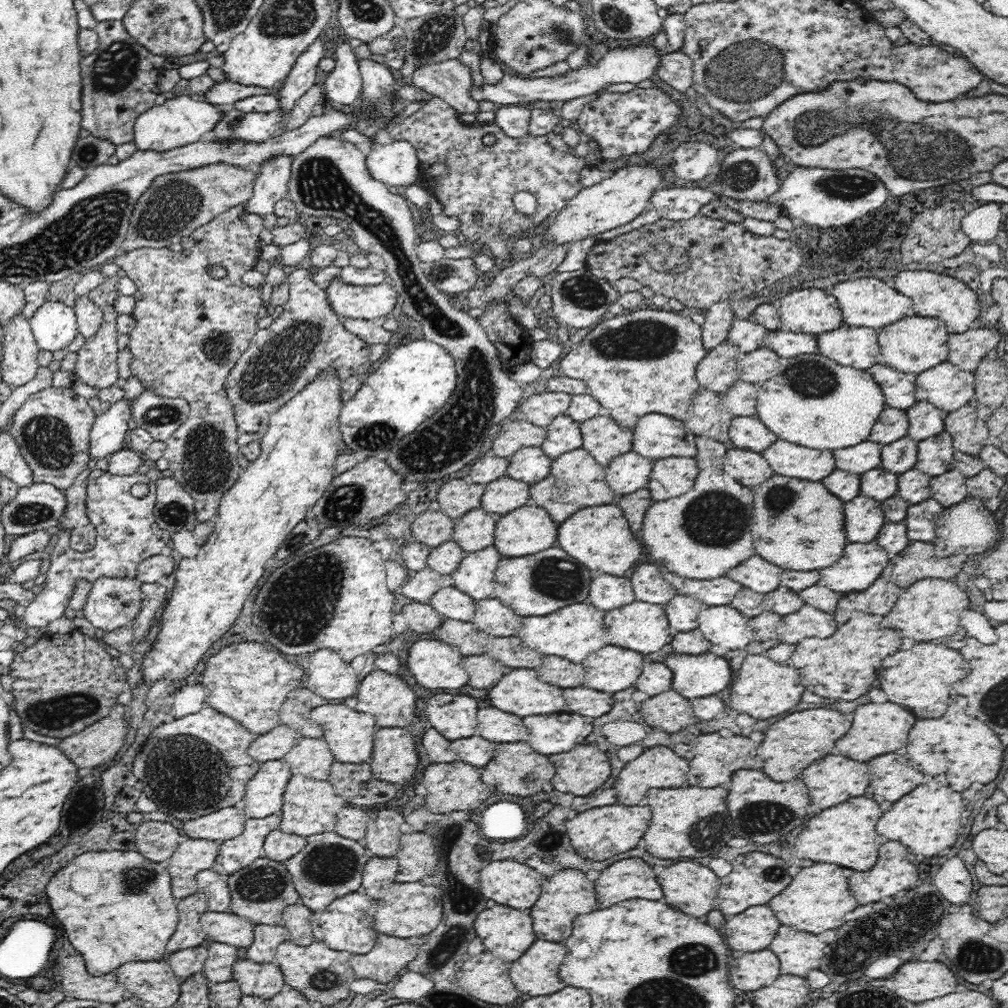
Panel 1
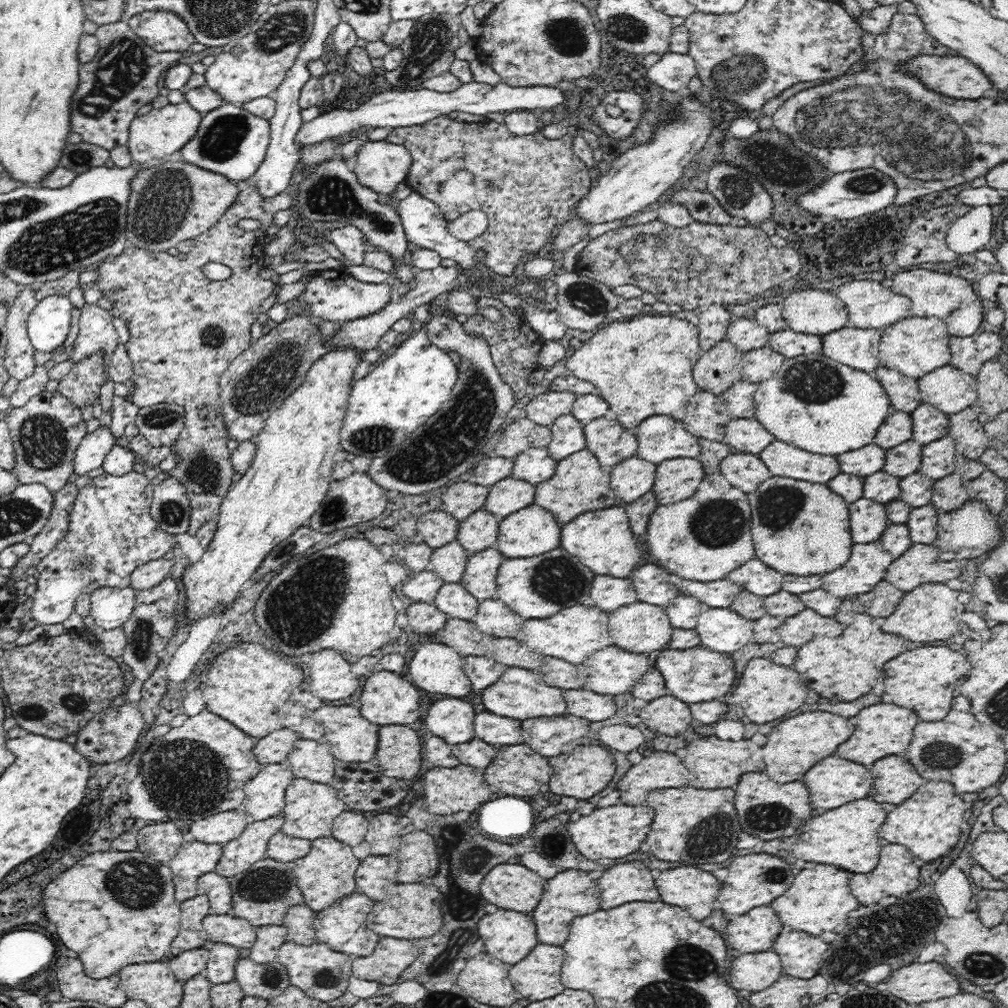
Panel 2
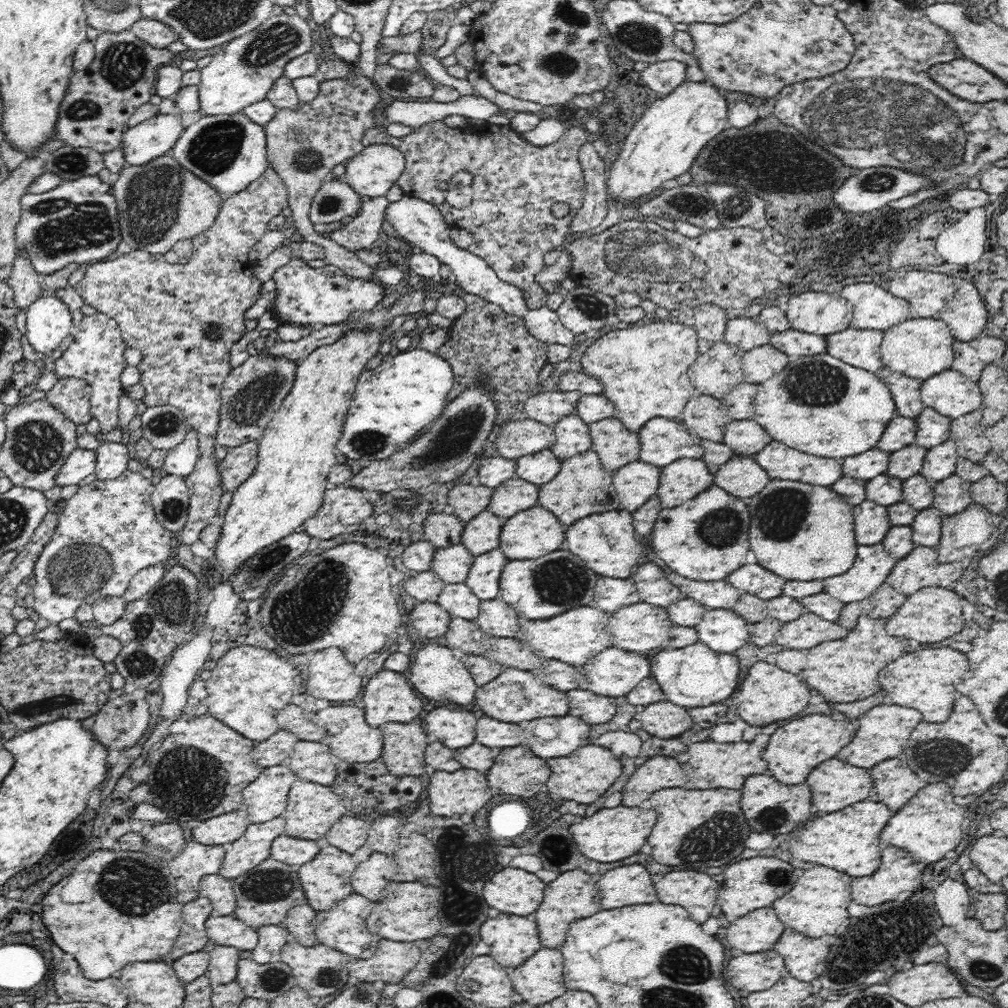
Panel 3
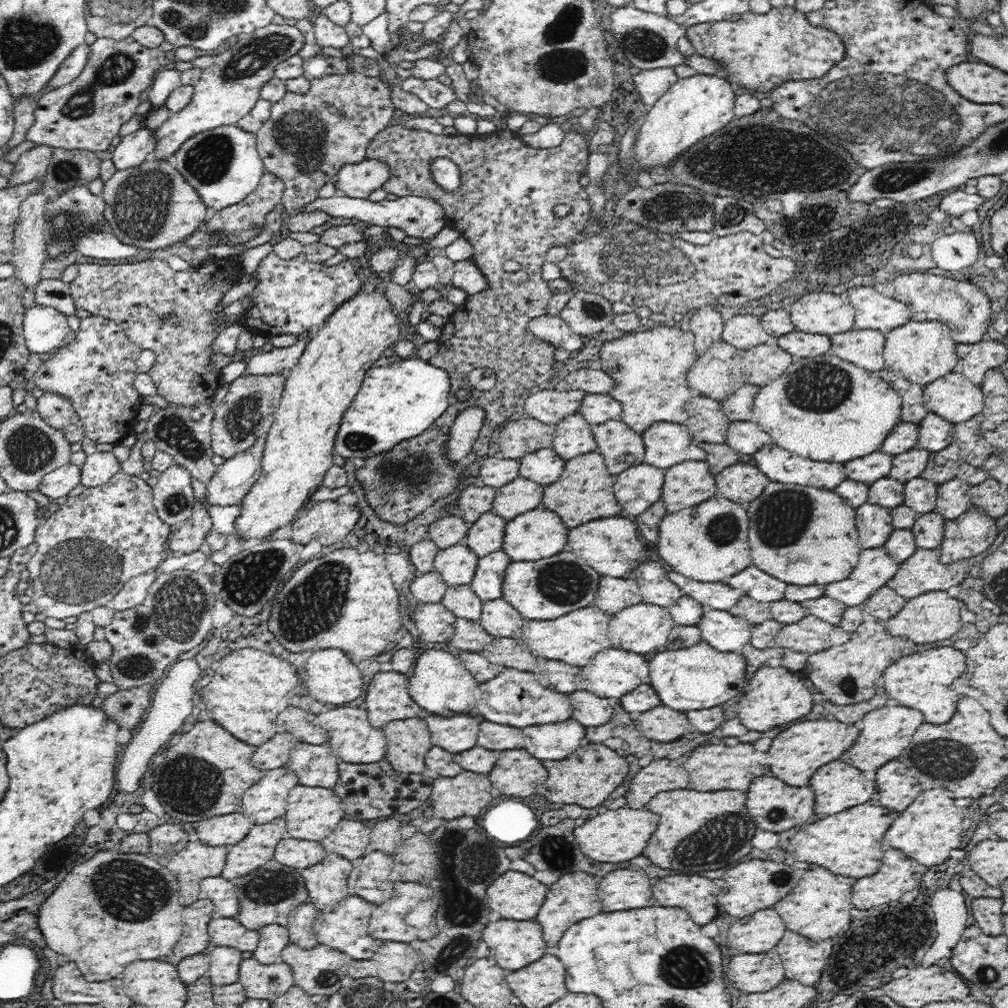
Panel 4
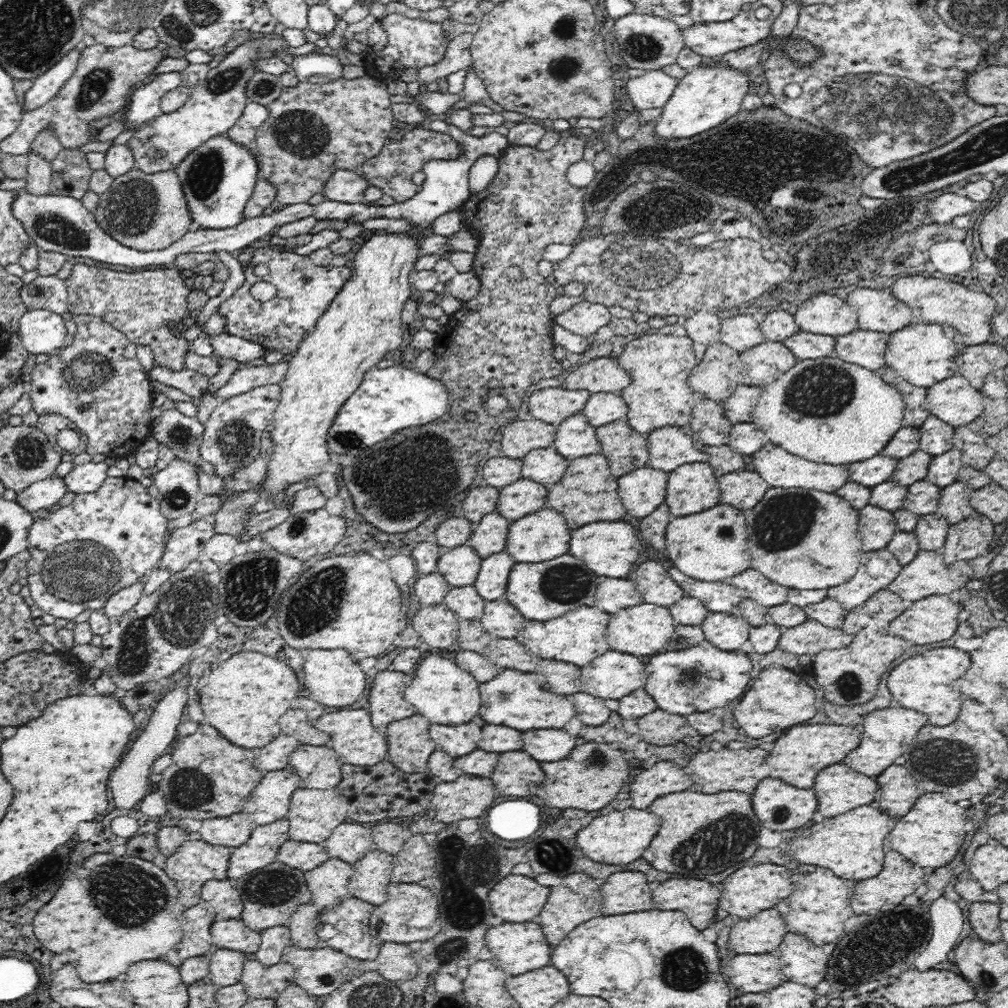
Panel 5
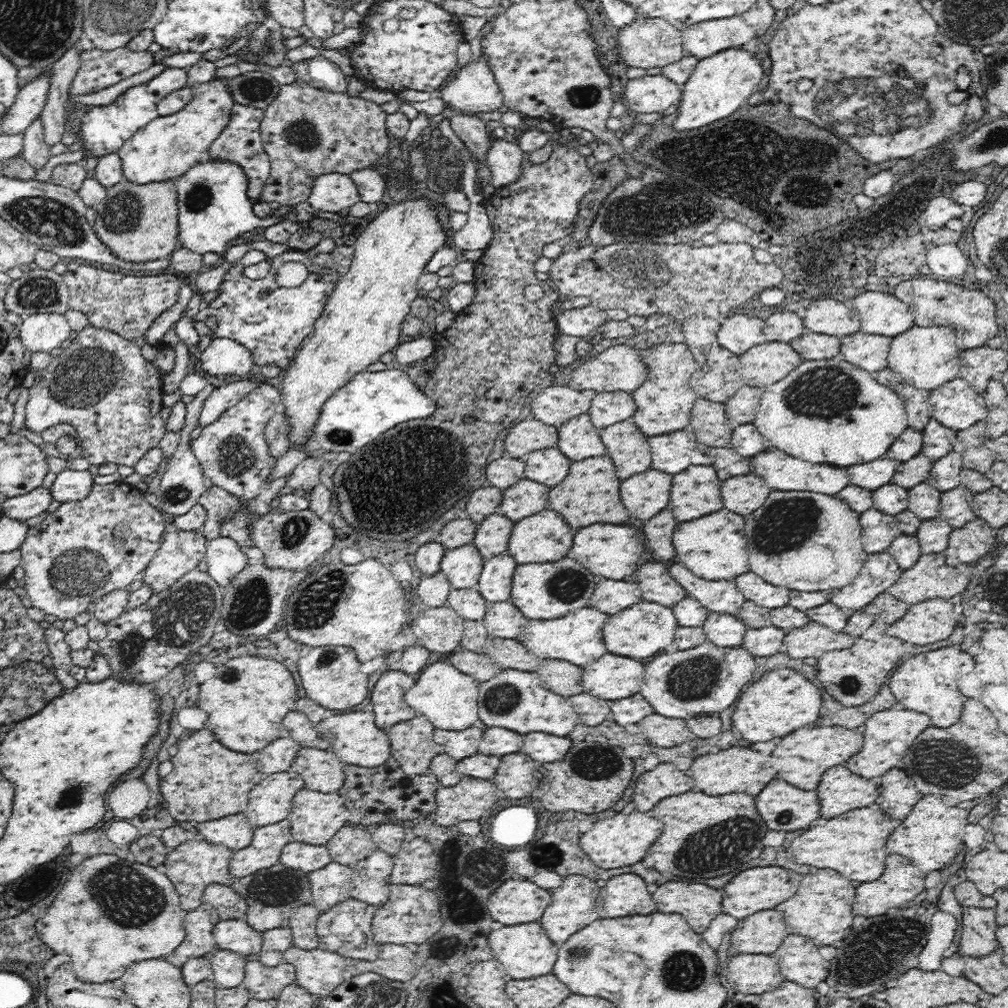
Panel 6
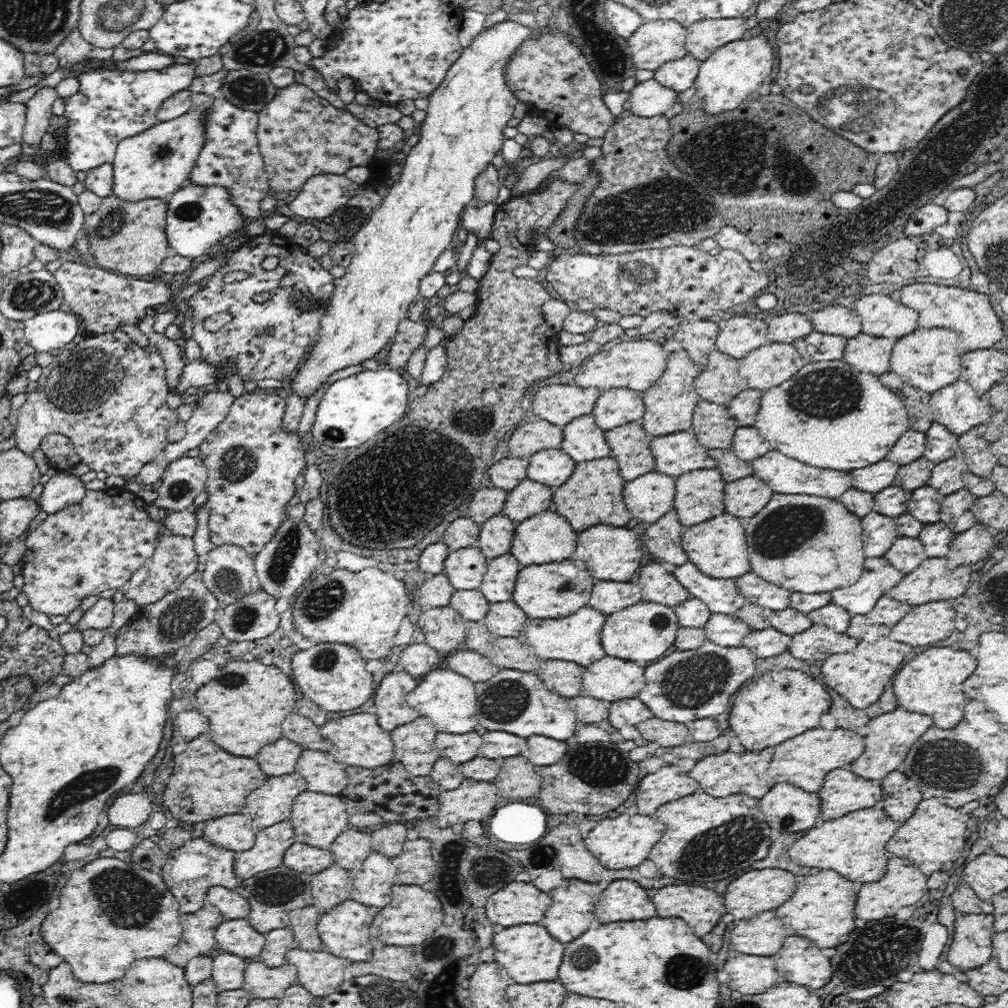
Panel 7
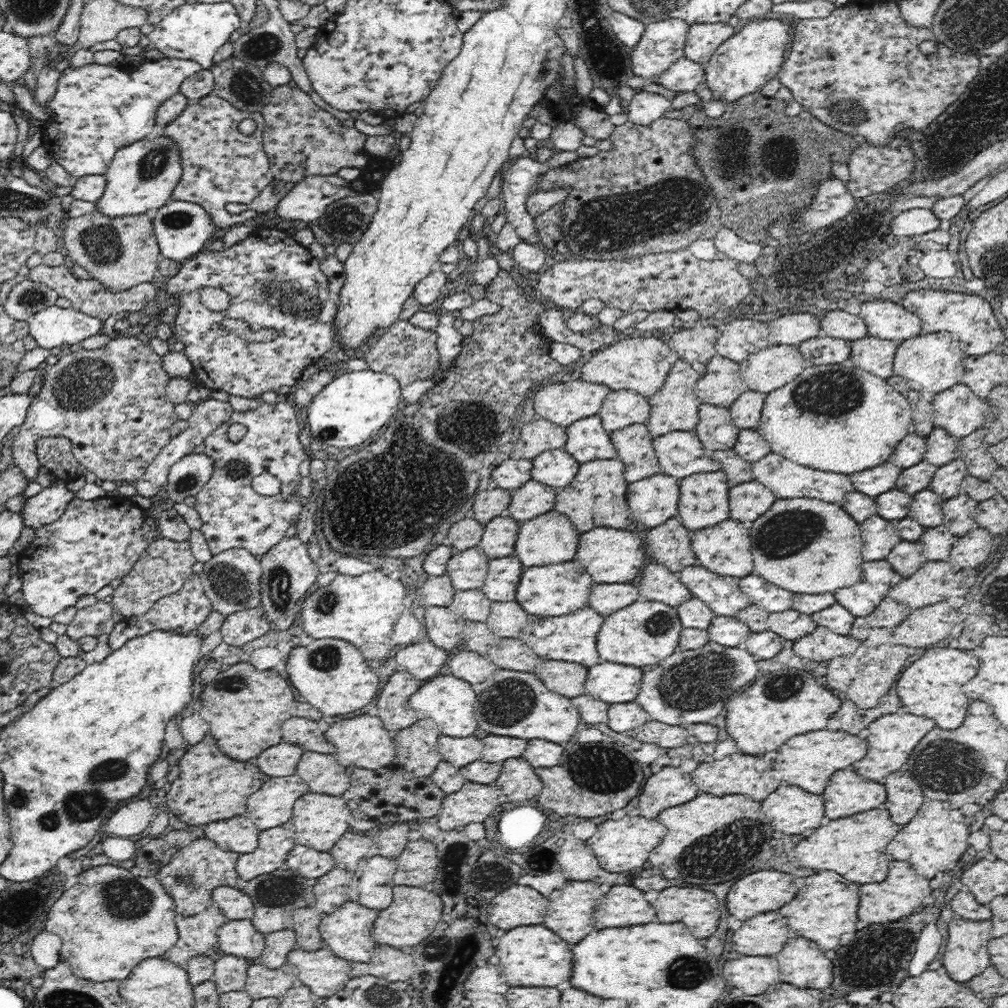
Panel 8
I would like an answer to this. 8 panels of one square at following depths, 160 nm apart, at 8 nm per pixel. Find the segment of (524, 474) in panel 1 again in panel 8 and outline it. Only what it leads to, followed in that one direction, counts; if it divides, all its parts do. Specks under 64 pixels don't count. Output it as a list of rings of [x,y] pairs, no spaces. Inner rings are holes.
[[[564,448],[547,450],[532,461],[531,479],[553,487],[555,490],[569,485],[581,465]]]

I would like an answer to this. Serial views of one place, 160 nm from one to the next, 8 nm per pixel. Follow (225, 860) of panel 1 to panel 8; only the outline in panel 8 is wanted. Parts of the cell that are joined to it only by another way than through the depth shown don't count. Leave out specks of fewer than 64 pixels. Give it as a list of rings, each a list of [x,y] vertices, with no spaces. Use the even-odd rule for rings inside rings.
[[[291,821],[259,833],[258,848],[241,854],[235,869],[241,879],[252,880],[261,874],[286,867],[288,853],[296,845],[296,831]]]

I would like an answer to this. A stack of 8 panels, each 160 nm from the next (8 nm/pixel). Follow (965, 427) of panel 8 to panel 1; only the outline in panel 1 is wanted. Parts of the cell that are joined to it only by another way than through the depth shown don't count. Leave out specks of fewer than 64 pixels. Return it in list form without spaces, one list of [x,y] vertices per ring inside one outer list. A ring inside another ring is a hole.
[[[947,360],[917,375],[915,397],[926,400],[936,408],[954,412],[975,398],[975,373],[961,370]]]

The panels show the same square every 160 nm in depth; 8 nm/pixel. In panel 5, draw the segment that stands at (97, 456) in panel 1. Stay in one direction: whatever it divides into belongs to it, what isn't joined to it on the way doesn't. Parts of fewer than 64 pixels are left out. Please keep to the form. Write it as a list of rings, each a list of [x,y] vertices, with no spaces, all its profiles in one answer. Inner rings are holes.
[[[54,476],[32,483],[28,488],[16,494],[16,503],[20,508],[34,515],[41,509],[50,509],[66,494],[66,485],[62,478]]]

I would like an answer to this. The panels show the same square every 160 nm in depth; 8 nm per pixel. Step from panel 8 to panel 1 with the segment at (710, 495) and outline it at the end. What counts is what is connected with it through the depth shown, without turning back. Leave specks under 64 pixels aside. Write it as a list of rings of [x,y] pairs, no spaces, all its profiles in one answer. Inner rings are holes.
[[[666,457],[653,464],[647,484],[653,501],[682,496],[695,483],[700,466],[692,457]]]

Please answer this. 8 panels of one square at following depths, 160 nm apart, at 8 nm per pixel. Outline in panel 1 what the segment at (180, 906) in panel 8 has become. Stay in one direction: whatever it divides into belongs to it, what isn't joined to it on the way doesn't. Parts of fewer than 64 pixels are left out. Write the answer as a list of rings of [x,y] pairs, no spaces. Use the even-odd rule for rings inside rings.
[[[189,839],[179,844],[165,862],[171,876],[171,893],[177,901],[198,892],[195,876],[213,867],[219,845],[212,840]]]

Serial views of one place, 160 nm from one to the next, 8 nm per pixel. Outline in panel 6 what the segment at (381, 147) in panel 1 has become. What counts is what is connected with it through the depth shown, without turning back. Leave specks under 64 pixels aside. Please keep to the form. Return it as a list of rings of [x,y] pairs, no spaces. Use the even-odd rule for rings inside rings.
[[[328,173],[314,179],[306,202],[314,211],[342,214],[352,204],[360,202],[360,195],[350,175]]]

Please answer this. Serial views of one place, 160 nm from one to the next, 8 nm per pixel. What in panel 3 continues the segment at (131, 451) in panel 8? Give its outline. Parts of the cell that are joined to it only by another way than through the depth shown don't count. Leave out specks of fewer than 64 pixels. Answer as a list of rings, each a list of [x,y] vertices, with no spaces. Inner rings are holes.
[[[96,313],[86,316],[74,330],[72,343],[54,360],[54,373],[58,379],[78,378],[90,385],[90,418],[99,422],[103,435],[112,432],[118,424],[118,404],[120,397],[126,394],[122,384],[122,372],[128,368],[124,357],[127,344],[121,335],[118,323],[110,316]]]

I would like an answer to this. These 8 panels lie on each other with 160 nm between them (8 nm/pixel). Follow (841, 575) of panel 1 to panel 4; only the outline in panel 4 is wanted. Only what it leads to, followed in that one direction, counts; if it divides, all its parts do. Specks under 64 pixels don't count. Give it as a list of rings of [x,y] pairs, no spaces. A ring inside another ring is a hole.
[[[884,547],[863,549],[859,554],[857,567],[844,580],[833,582],[825,586],[825,594],[832,597],[846,606],[856,606],[864,602],[873,595],[879,588],[886,585],[887,582],[898,572],[901,563],[888,556],[888,551]]]

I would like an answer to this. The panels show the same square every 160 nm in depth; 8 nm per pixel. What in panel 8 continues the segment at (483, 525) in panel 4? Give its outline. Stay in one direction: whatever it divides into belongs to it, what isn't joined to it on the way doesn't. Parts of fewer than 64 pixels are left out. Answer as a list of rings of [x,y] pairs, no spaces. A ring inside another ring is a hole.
[[[507,515],[498,516],[484,525],[480,546],[489,559],[515,554],[520,522]]]

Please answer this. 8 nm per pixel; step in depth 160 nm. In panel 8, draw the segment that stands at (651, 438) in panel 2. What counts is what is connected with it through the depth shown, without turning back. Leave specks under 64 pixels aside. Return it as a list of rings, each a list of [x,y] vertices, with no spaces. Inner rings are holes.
[[[674,431],[653,439],[653,447],[657,461],[660,462],[662,474],[676,477],[680,480],[698,472],[716,472],[721,464],[702,446],[694,431]]]

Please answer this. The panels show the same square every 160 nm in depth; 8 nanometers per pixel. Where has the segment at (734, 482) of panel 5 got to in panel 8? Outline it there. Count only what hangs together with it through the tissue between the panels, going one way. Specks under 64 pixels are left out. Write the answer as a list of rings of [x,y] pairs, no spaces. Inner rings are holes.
[[[746,482],[729,488],[730,516],[740,522],[754,522],[762,512],[770,510],[777,499],[775,494],[760,482]]]

